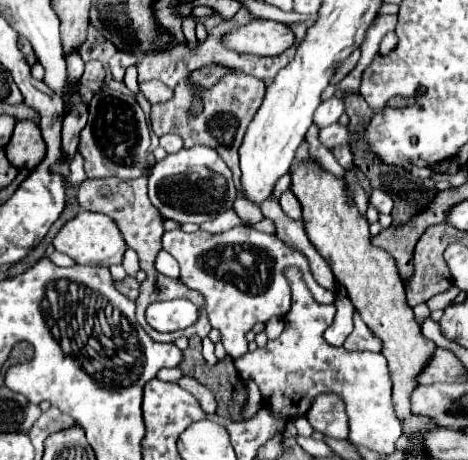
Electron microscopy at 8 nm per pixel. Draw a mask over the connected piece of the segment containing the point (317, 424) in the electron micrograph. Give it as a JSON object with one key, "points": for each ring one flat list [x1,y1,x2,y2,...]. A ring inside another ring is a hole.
{"points":[[322,395,306,413,310,425,332,439,348,439,348,415,336,395]]}

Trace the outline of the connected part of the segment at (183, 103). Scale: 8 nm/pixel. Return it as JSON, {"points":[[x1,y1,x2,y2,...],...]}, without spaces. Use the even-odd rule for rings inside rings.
{"points":[[230,71,226,73,214,87,204,89,202,91,202,99,204,99,204,111,198,117,190,117,188,107,190,107,190,83,182,81,176,85,172,99,168,99,166,103,156,103,152,105,150,111,150,121,152,121,152,131,158,137,164,137,168,133,178,133,184,141,184,147,192,147,192,145,208,145,212,149,218,151,218,155,222,157,222,161,230,167,232,171,232,179,238,187,238,193,242,193,242,185,240,185,240,167,238,167,238,147,242,143,244,131,248,127,248,123,252,121,254,113,258,111,262,99,264,99,264,91,266,85,264,81,242,73,242,71]]}

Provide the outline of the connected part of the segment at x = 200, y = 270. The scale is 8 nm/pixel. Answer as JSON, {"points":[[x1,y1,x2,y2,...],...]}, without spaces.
{"points":[[238,225,218,235,206,231,166,231,162,235,162,249,178,261,180,281,204,295,210,325,220,332,221,343,232,359,238,359,248,351,245,335,254,323,266,323,272,317,284,317,288,313,292,289,284,275,286,267,298,267,302,271,304,283,314,301,334,303,334,295,312,279,308,259,300,251,286,247,276,235,260,233,250,225]]}

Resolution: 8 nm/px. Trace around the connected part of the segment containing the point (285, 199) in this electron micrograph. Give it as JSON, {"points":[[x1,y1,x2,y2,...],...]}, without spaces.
{"points":[[286,189,282,195,280,195,280,205,282,205,282,209,284,209,284,213,288,215,288,217,292,217,292,219,302,219,302,211,300,211,300,203,298,203,298,197,290,191,290,189]]}

